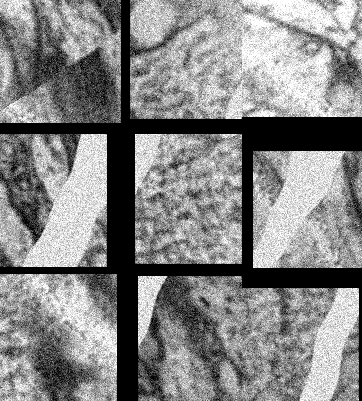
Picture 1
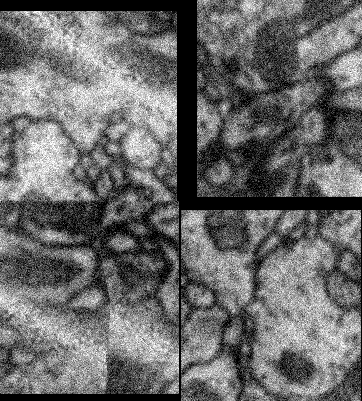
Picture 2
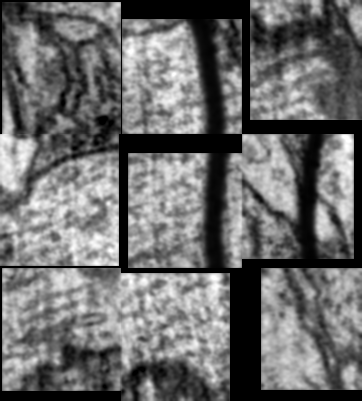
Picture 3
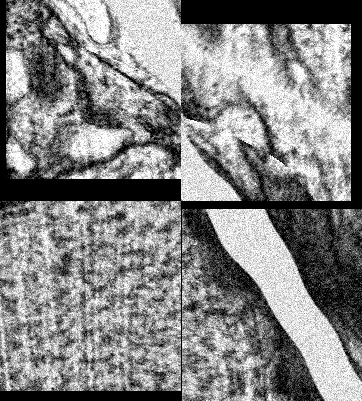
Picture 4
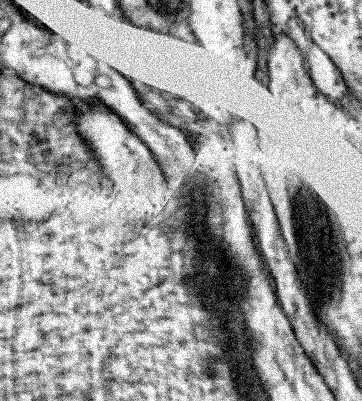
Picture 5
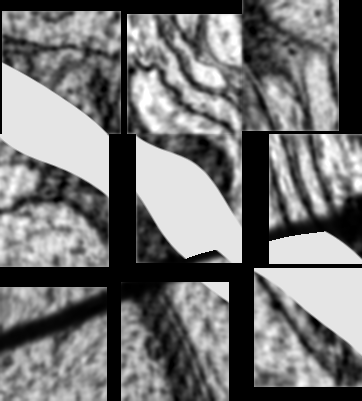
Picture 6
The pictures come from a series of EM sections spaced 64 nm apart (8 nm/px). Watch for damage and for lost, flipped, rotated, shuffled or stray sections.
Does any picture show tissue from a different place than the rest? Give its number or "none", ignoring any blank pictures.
2

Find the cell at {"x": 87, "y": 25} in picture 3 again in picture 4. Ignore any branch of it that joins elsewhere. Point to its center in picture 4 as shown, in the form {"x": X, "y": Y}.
{"x": 26, "y": 9}

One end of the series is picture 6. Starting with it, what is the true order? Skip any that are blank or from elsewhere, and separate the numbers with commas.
6, 5, 1, 4, 3

